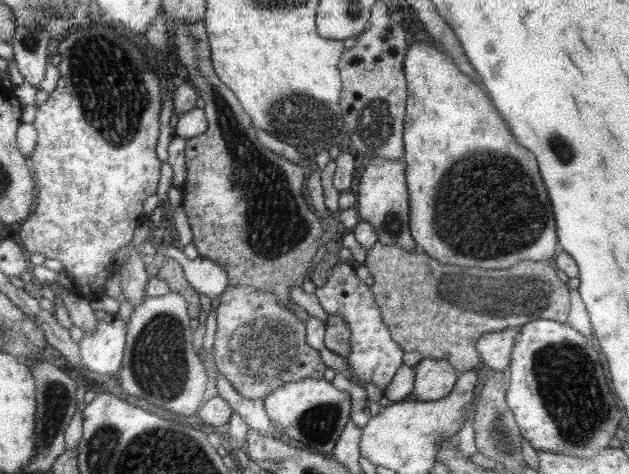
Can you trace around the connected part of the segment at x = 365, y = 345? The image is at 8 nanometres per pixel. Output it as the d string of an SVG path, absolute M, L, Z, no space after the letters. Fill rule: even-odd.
M338 263L327 273L326 283L316 287L314 296L326 314L340 316L350 329L350 345L348 347L348 364L361 382L378 386L380 390L390 384L394 372L402 366L404 351L399 344L390 339L386 325L382 323L379 307L368 285L355 275L355 269L346 263Z

